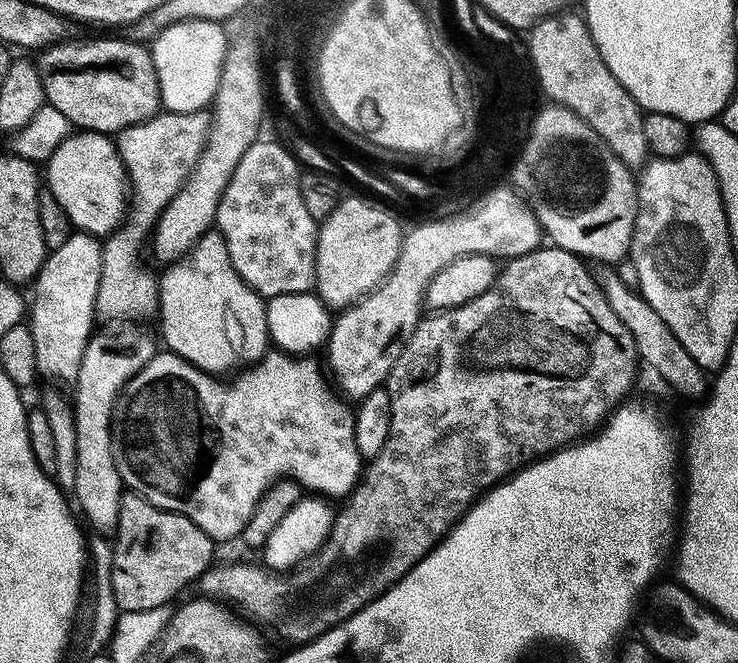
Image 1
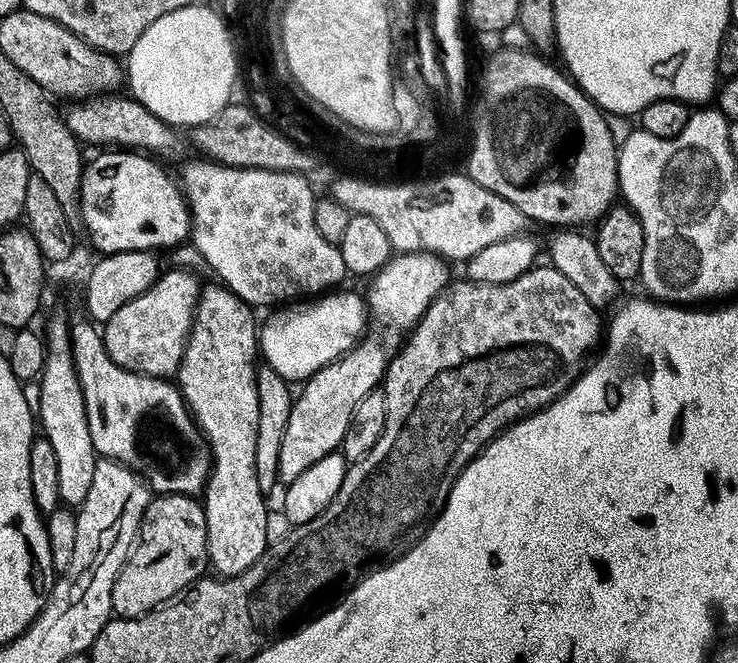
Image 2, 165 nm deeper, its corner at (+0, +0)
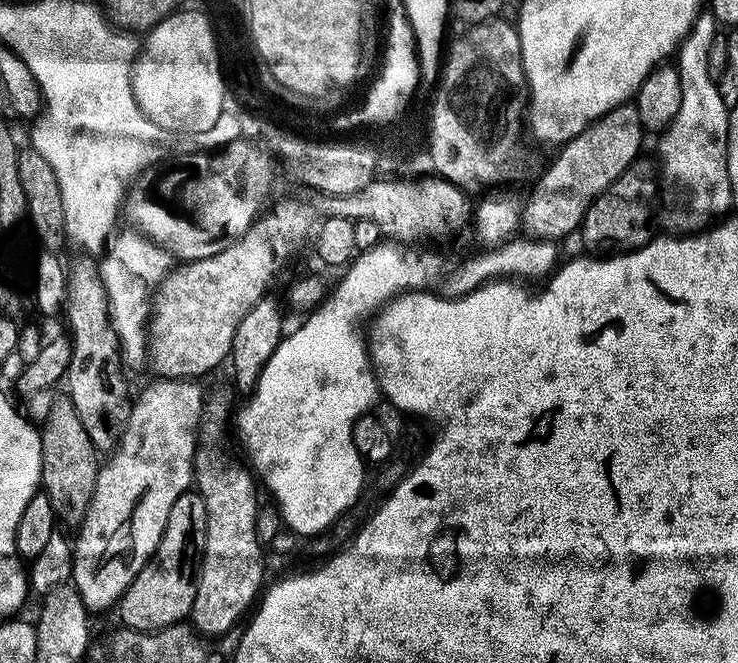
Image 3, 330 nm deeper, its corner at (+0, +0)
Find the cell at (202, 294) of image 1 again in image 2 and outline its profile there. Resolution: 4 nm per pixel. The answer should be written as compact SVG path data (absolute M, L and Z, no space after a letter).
M215 282L203 289L199 300L196 301L196 315L192 318L192 331L188 333L188 339L184 345L184 357L180 363L178 373L178 387L188 404L188 411L192 419L196 421L200 431L203 432L208 447L212 453L212 475L208 477L208 486L203 489L202 503L206 514L206 526L208 527L208 559L211 567L217 568L221 577L237 576L239 572L245 572L263 554L264 549L270 543L268 537L268 508L264 505L265 489L260 487L258 474L256 473L256 439L258 438L258 386L256 385L256 370L258 367L258 320L252 317L253 309L242 298L235 296L223 283Z

